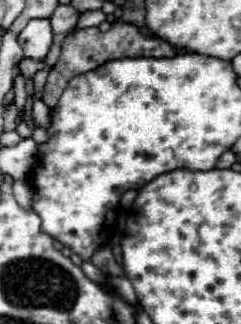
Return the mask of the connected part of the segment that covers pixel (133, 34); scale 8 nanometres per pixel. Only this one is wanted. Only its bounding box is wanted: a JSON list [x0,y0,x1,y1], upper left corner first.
[42,23,176,107]

